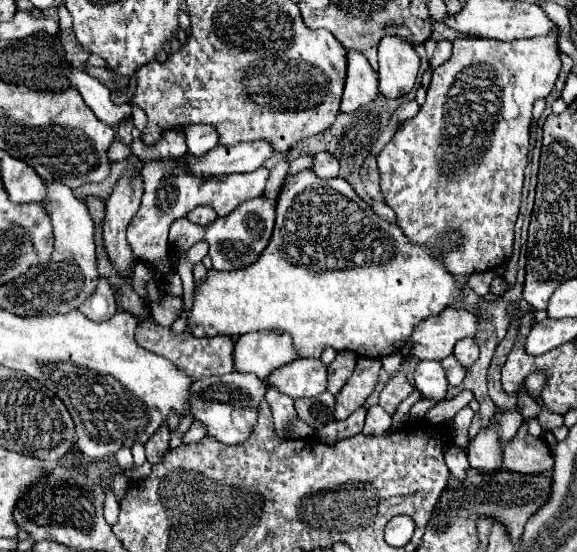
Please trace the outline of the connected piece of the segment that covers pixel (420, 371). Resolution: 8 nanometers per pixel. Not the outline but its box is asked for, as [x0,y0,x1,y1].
[413,361,447,399]

